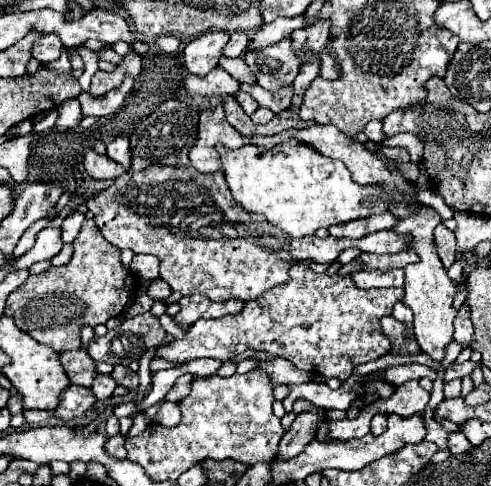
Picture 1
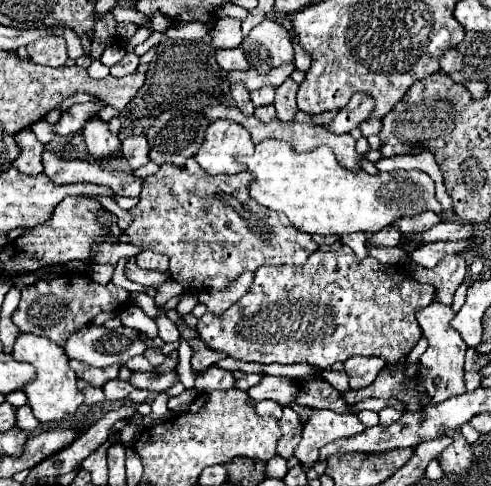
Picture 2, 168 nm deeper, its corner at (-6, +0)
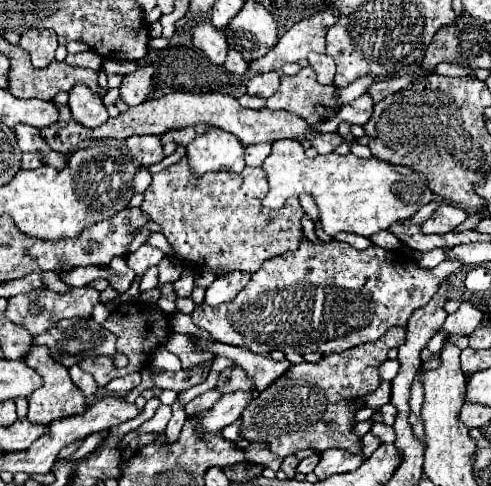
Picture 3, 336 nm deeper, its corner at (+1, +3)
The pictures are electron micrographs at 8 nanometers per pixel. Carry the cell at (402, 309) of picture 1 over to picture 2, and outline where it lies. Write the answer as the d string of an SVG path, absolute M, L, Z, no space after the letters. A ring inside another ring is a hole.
M301 404L289 406L297 414L305 416L303 422L303 440L295 448L295 456L301 464L311 466L311 462L317 462L319 450L337 440L337 438L349 438L355 434L361 434L365 426L355 414L337 414L331 410L309 408Z

